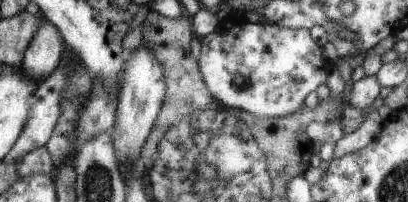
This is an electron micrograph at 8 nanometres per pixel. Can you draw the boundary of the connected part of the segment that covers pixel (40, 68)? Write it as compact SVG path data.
M42 18L41 27L25 51L20 70L32 80L46 79L60 64L64 43L60 30Z

